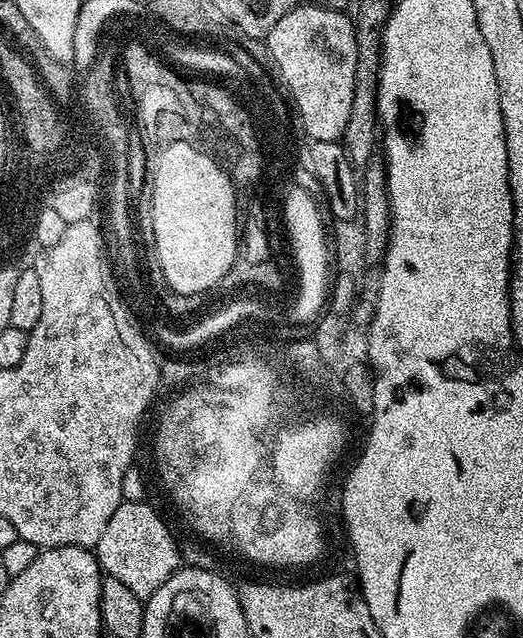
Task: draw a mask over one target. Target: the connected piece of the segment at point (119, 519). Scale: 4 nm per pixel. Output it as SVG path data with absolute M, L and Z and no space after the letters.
M125 501L112 513L96 548L98 565L109 578L120 581L136 597L148 600L180 566L178 541L170 531L170 524L149 502Z

